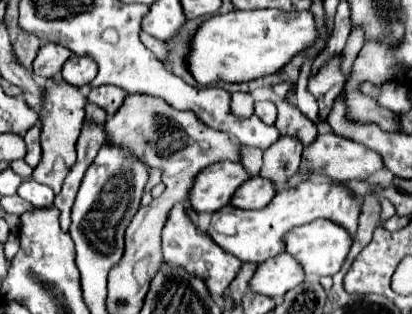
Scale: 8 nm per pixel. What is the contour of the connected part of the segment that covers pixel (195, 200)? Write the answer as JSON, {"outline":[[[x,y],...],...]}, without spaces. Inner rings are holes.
{"outline":[[[217,162],[203,168],[189,188],[189,204],[191,208],[201,212],[217,212],[227,206],[231,194],[239,184],[247,180],[247,172],[241,164],[235,162]]]}

